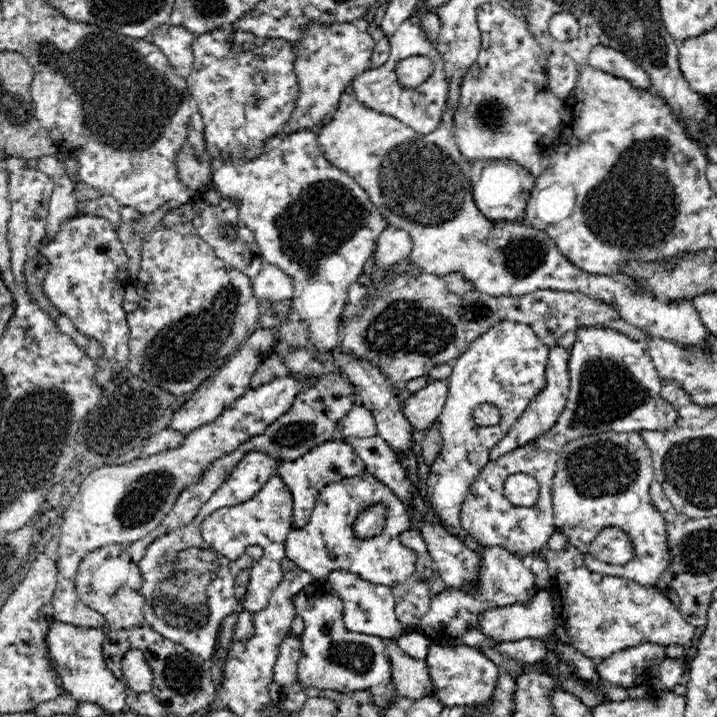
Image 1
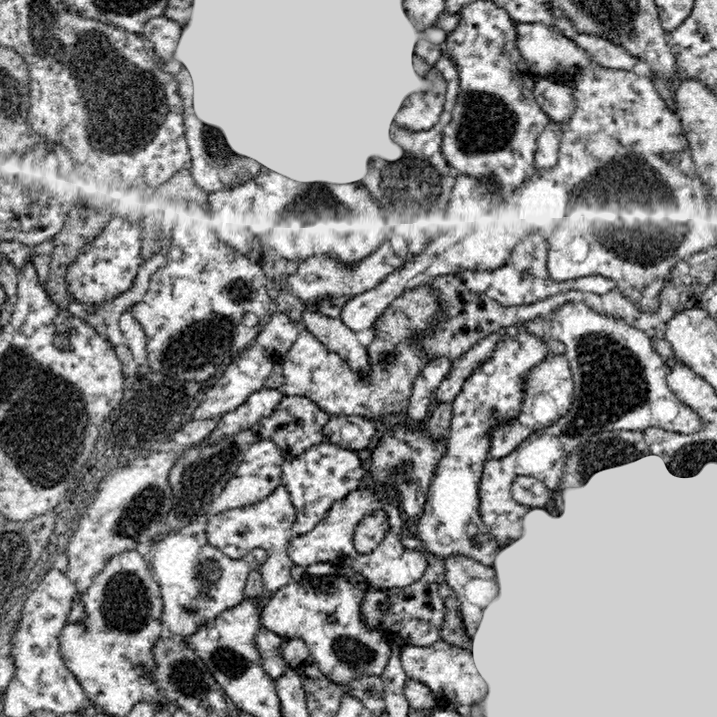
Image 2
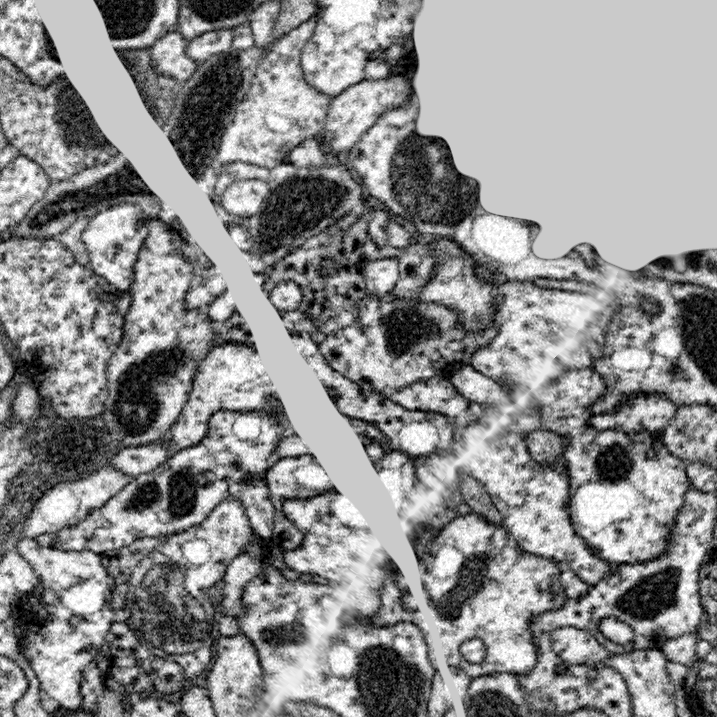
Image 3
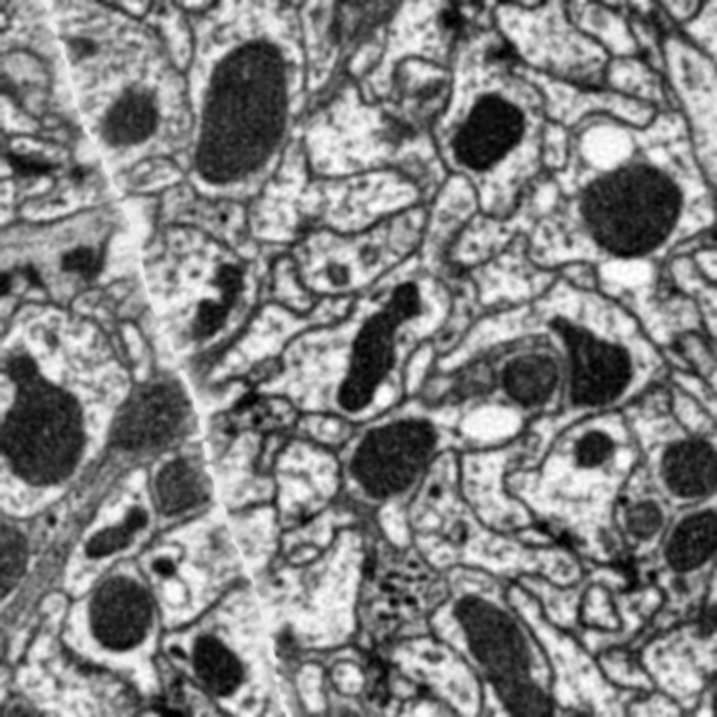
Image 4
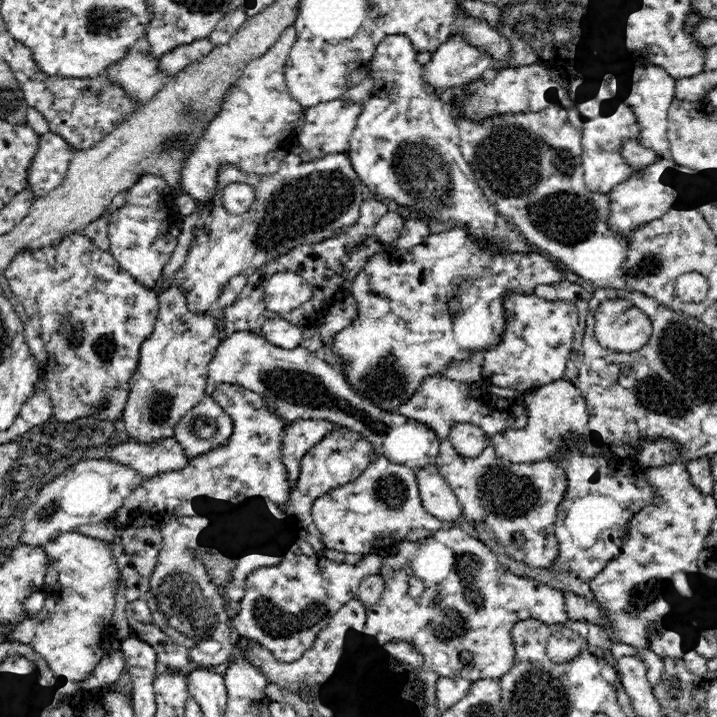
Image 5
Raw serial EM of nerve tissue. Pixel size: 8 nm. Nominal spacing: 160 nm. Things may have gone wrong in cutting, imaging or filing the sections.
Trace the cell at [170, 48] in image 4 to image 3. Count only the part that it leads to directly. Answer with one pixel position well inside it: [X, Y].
[169, 56]

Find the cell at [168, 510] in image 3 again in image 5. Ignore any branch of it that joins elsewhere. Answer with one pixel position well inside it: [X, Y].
[250, 465]

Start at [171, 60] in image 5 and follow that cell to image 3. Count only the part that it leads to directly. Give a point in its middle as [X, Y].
[201, 48]

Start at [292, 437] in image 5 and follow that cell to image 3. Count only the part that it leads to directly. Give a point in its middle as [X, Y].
[298, 446]

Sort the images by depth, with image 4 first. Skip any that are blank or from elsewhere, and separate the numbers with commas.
4, 2, 1, 3, 5

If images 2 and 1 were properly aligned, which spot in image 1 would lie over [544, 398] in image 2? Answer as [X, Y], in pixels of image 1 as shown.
[535, 397]

